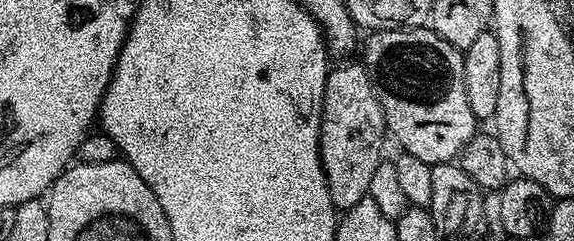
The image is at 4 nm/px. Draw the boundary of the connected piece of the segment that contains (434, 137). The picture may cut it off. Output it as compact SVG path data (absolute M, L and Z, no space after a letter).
M406 26L402 30L376 30L361 47L360 61L366 67L380 100L380 108L386 117L386 128L391 139L402 145L407 154L424 160L430 166L441 162L452 162L462 153L463 148L474 139L479 129L479 119L468 108L468 92L464 92L463 51L457 50L448 40L426 26Z

